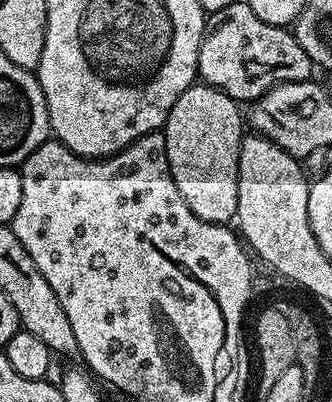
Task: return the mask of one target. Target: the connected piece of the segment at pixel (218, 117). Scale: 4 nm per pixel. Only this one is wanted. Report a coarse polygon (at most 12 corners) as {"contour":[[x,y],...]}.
{"contour":[[190,84],[161,131],[185,206],[237,214],[245,116]]}

